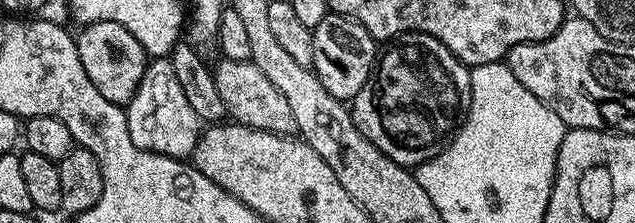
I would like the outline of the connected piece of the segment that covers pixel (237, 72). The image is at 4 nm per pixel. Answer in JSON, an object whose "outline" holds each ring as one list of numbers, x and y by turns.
{"outline":[[221,59,220,65,215,65,212,77,214,86,218,86,218,98,222,98,225,113,235,123,245,124,263,132,273,132,276,136,290,136,296,132,294,113,282,94,278,94,278,86,258,70,251,60]]}

